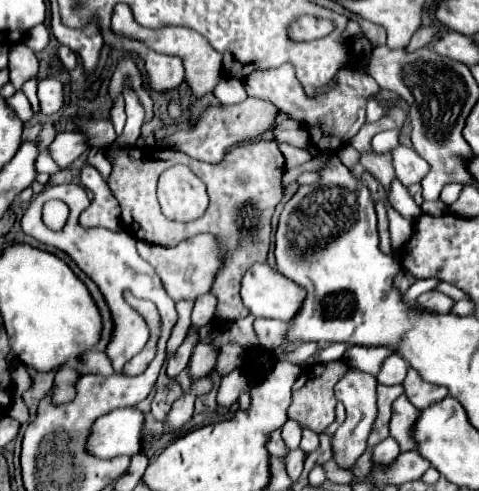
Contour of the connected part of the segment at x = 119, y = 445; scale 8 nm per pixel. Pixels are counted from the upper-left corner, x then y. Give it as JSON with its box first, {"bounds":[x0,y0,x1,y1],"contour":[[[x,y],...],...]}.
{"bounds":[85,409,143,459],"contour":[[[113,409],[93,423],[85,451],[99,459],[113,459],[119,455],[133,457],[141,451],[141,427],[143,413],[139,409]]]}

